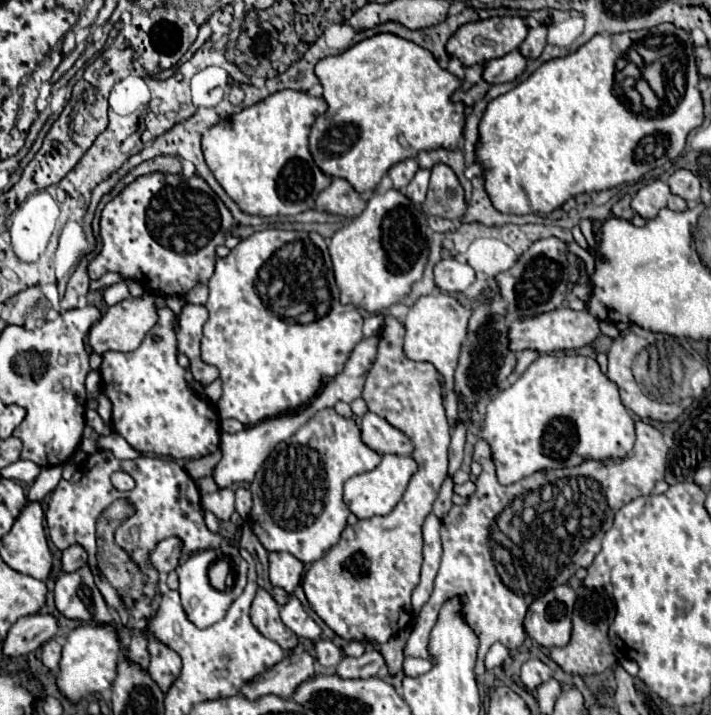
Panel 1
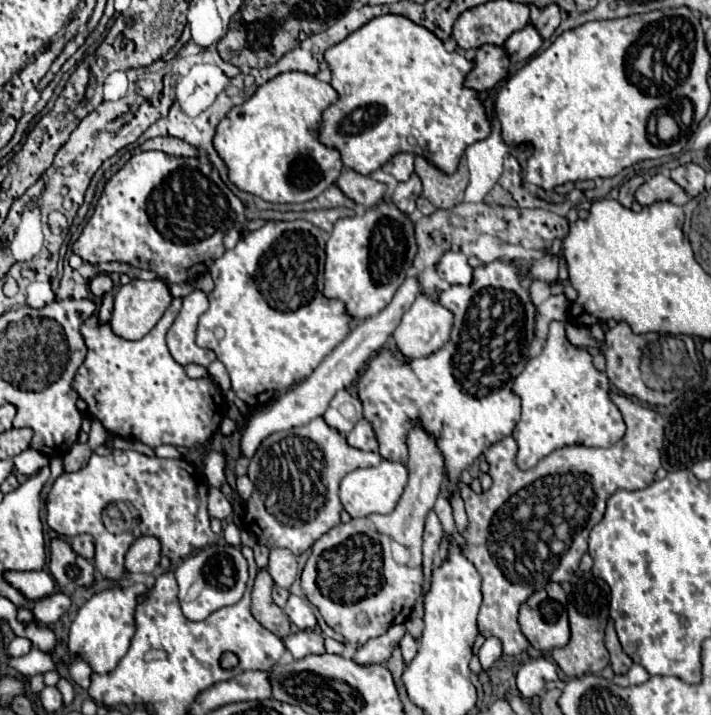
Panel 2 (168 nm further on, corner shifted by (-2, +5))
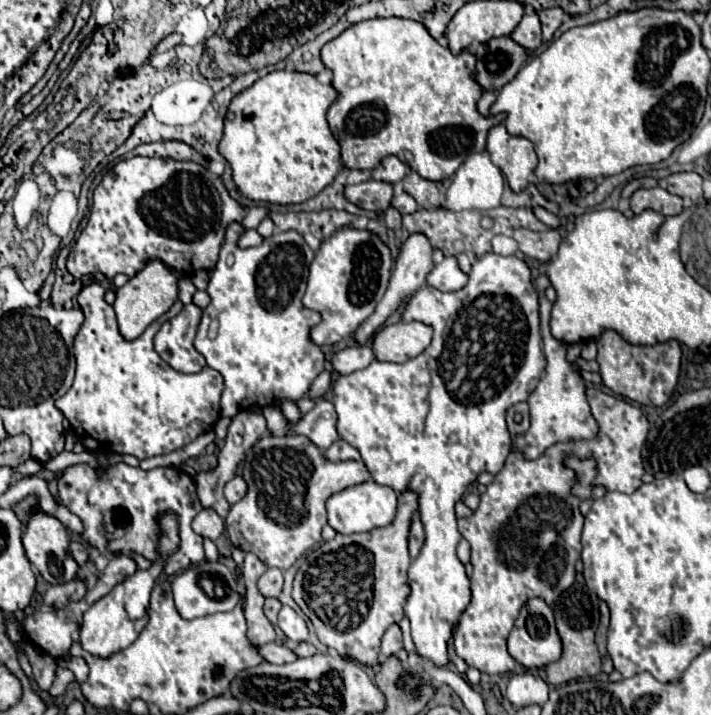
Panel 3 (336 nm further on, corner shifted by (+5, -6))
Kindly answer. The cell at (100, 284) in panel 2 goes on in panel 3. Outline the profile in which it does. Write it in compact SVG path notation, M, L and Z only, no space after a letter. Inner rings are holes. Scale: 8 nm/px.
M91 282L83 286L83 290L77 296L77 304L85 314L85 322L81 330L75 336L73 354L77 360L75 368L75 380L73 386L65 396L57 400L57 408L63 412L63 416L69 420L73 432L83 442L83 446L97 454L131 454L139 460L169 454L177 448L187 446L197 436L213 430L217 418L219 418L219 400L221 392L225 388L221 374L209 366L205 366L201 372L195 374L183 374L173 370L167 362L161 360L161 356L153 348L153 336L159 332L161 324L183 308L181 302L175 302L169 312L159 316L149 328L135 340L125 340L121 332L115 328L115 312L113 306L109 306L105 300L105 288L97 282Z

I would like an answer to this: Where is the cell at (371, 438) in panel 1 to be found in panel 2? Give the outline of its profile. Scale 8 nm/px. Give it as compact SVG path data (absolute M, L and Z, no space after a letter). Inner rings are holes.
M360 419L356 423L356 427L346 435L348 443L352 447L358 447L362 451L378 451L378 441L376 441L376 433L372 429L372 423L370 421L364 421Z

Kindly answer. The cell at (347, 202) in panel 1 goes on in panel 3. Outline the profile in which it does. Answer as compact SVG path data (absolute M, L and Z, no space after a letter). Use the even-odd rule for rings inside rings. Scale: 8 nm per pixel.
M367 180L355 186L347 186L345 196L359 208L365 208L369 212L377 212L377 210L385 212L393 198L393 184Z

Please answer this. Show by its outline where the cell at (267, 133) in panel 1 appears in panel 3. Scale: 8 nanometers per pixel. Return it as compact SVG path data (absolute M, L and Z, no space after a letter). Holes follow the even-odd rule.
M287 70L269 72L231 100L219 152L231 164L233 180L245 198L299 204L333 182L341 168L341 152L325 114L335 100L337 90L331 84L321 84L307 72Z

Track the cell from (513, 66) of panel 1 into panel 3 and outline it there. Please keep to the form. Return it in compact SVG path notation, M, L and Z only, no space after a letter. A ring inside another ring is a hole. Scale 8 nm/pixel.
M525 14L523 20L517 24L517 28L511 32L511 38L527 48L529 52L535 52L543 40L541 40L541 22L537 14Z

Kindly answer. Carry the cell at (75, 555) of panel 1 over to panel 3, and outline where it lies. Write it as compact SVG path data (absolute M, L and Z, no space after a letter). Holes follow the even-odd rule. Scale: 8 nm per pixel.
M73 540L71 546L69 546L69 550L71 550L71 554L73 554L73 558L75 558L75 562L77 562L79 566L83 566L83 564L87 562L87 548L85 548L83 542Z

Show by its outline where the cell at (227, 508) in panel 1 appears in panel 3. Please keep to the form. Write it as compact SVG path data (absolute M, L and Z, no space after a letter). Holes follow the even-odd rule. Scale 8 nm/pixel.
M201 510L195 518L193 518L193 530L203 536L203 538L209 538L209 540L217 540L223 530L225 530L225 524L223 520L217 516L215 510Z

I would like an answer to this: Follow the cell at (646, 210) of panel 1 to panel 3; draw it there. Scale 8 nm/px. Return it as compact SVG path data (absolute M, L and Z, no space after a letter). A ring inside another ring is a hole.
M661 186L641 188L631 196L631 210L635 214L641 214L647 208L651 208L663 216L673 216L673 214L679 214L683 210L683 200L679 196L667 192Z

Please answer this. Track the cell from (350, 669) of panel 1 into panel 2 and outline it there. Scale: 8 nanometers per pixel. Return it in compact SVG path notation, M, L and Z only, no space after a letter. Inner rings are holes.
M394 625L388 629L388 633L368 641L366 645L362 645L356 655L354 655L354 661L358 665L378 665L378 663L384 663L388 661L388 657L392 655L394 647L400 643L400 639L404 637L406 633L406 627L404 625Z

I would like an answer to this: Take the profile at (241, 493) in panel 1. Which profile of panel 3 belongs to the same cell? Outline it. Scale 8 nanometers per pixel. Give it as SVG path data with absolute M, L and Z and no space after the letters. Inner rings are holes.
M235 476L233 480L229 480L225 484L225 498L227 498L229 504L239 502L245 496L245 492L247 492L247 484L245 484L243 476Z

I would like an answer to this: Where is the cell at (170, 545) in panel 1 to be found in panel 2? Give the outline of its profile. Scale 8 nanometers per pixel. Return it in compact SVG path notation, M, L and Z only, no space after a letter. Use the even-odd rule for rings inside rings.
M140 537L126 553L126 569L130 573L152 573L160 565L160 541L156 537Z

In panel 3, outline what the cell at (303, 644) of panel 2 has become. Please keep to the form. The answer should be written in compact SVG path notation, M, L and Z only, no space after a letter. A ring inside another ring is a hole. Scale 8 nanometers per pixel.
M275 642L271 644L263 644L257 648L257 654L267 660L267 662L273 662L273 664L285 664L285 662L293 662L297 660L297 656L293 654L293 650L285 648L285 646L279 646Z

